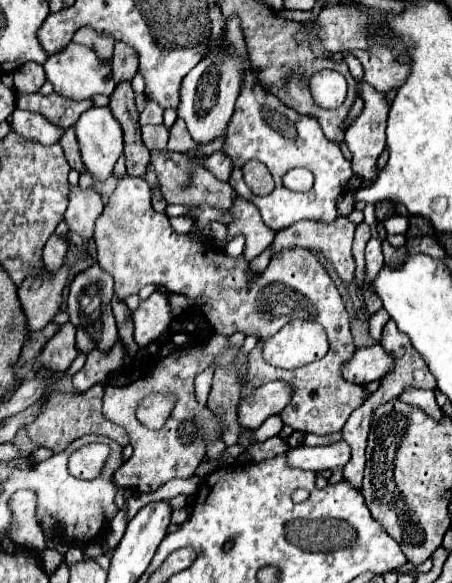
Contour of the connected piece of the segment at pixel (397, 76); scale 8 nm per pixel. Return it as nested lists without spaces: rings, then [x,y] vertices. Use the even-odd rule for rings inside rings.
[[[372,42],[370,50],[354,56],[364,66],[366,82],[374,86],[378,92],[382,92],[384,96],[390,90],[398,90],[410,76],[410,68],[406,64],[396,62],[392,52],[386,46],[380,46],[378,42]]]

